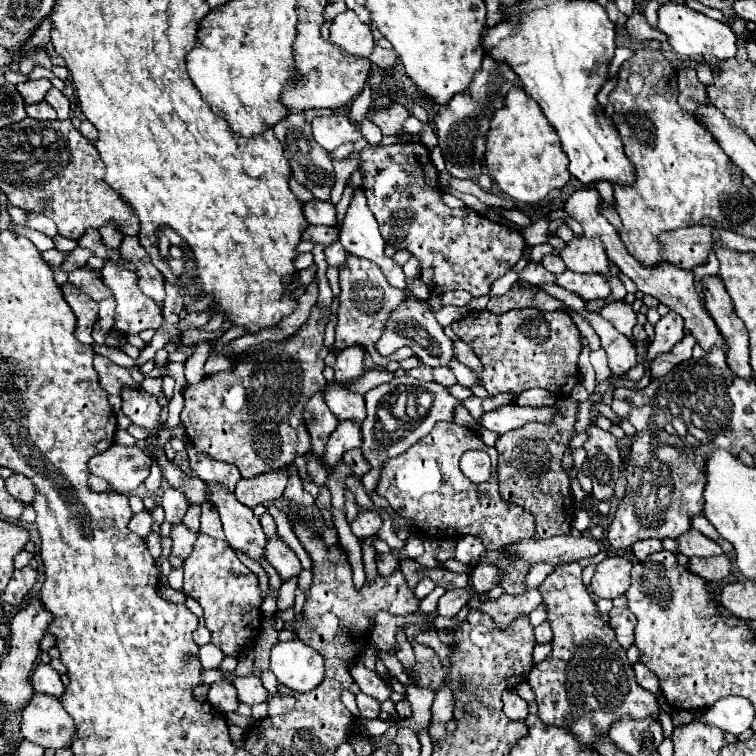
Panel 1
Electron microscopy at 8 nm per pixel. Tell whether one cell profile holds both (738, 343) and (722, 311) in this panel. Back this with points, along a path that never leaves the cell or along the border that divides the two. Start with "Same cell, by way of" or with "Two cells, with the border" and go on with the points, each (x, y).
Same cell, by way of (730, 330)

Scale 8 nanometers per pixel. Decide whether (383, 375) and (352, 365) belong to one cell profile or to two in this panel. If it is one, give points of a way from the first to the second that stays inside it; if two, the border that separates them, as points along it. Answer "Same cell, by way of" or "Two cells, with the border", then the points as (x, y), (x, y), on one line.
Two cells, with the border (344, 383), (354, 383), (355, 380), (362, 378), (366, 369)

